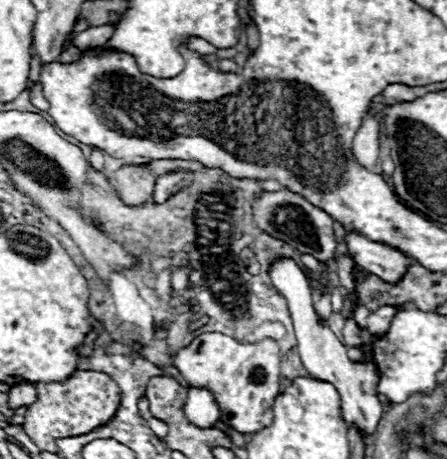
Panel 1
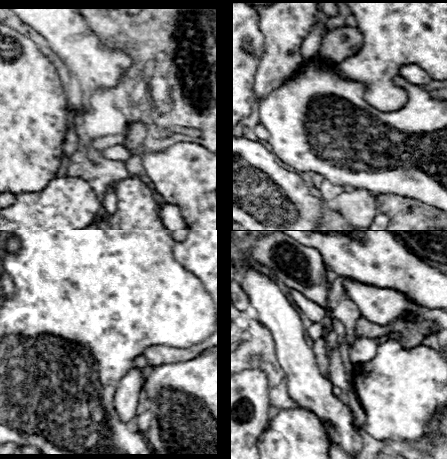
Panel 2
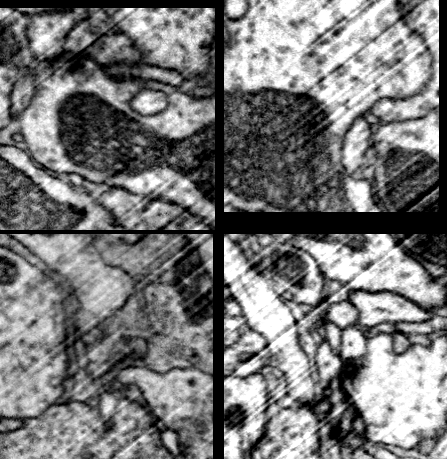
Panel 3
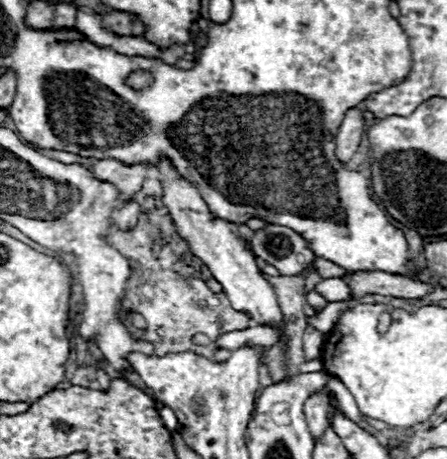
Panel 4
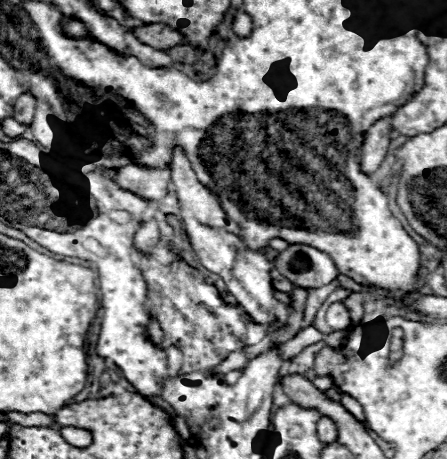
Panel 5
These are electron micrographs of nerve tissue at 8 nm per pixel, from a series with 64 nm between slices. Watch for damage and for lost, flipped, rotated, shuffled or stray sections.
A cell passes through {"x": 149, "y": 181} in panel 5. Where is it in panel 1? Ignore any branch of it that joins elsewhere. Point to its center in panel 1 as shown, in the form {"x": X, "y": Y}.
{"x": 135, "y": 184}

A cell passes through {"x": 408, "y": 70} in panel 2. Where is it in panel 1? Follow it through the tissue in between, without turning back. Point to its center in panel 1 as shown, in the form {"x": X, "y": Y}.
{"x": 196, "y": 44}

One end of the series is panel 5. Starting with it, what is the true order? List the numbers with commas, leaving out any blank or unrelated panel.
5, 4, 3, 2, 1

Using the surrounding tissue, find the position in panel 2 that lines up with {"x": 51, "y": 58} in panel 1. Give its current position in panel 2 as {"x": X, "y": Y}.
{"x": 272, "y": 87}

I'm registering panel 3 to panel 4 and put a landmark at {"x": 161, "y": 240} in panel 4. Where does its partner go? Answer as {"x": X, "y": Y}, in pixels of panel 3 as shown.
{"x": 167, "y": 259}

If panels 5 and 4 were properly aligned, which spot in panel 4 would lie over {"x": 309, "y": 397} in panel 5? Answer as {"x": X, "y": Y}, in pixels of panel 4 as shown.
{"x": 295, "y": 379}

